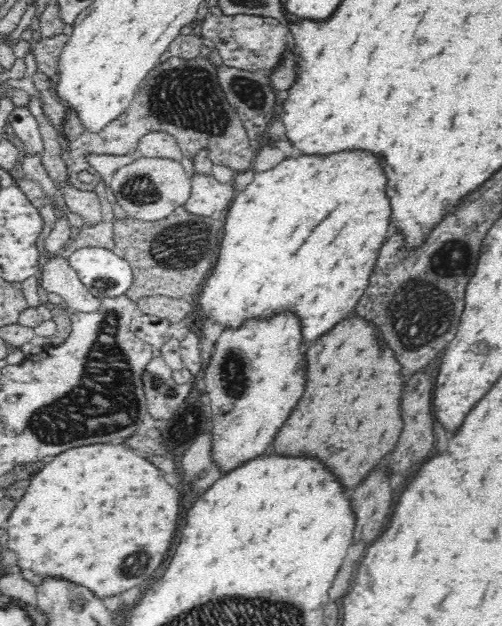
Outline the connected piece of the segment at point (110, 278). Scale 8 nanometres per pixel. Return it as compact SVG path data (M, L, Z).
M82 247L69 257L84 286L98 298L126 293L133 279L130 264L112 249Z

